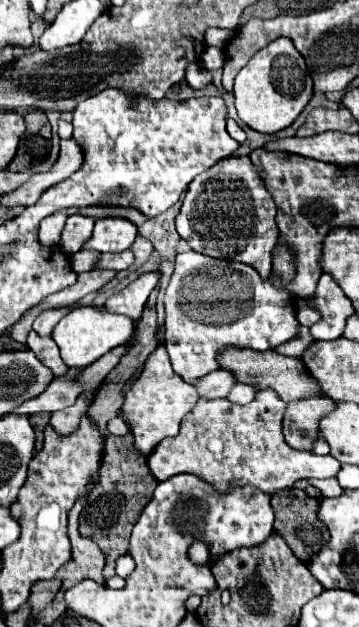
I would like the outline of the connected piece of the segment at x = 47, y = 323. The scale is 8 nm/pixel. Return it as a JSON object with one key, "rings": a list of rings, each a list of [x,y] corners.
{"rings":[[[58,308],[58,310],[44,310],[36,320],[34,320],[34,330],[40,336],[50,336],[52,328],[68,314],[68,308]]]}

